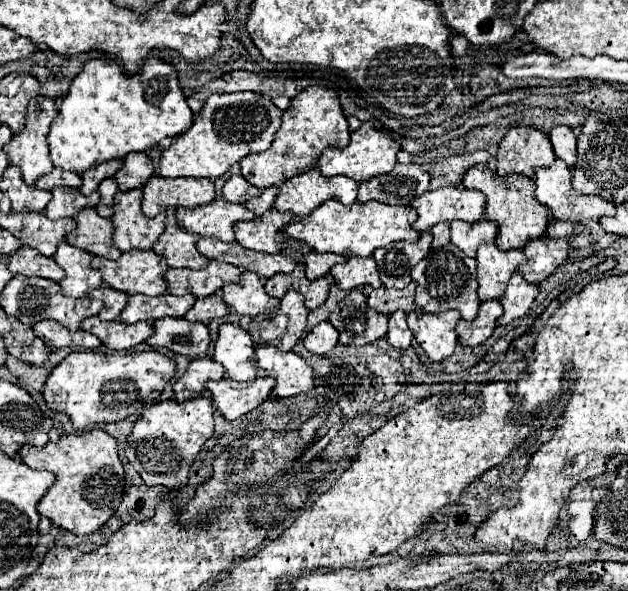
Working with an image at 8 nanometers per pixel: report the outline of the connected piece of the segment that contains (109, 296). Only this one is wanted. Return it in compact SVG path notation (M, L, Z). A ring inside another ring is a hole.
M98 287L98 289L94 289L94 291L90 293L90 297L92 297L92 299L100 299L100 301L104 303L104 309L100 311L98 317L100 317L102 321L114 321L114 319L120 317L120 313L122 313L122 309L126 307L130 295L120 293L120 291L116 291L116 289L112 289L112 287Z

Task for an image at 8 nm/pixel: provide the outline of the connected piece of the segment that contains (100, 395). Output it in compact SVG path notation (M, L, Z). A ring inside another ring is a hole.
M152 349L144 353L96 353L96 351L76 351L64 357L60 365L54 367L54 371L48 375L44 385L44 399L52 411L64 411L74 429L82 431L92 425L100 423L114 423L124 421L130 415L140 415L148 405L158 401L162 395L166 383L176 375L176 363L168 355Z

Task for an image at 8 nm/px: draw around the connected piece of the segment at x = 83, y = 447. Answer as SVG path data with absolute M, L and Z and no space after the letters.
M90 429L82 435L64 435L58 443L48 441L44 449L24 447L20 457L28 467L46 469L56 475L54 487L40 500L37 511L78 537L98 531L122 501L124 469L118 459L116 439L102 429Z

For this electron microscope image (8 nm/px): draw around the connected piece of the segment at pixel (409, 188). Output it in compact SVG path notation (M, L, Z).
M396 165L394 171L364 181L358 189L358 201L382 201L390 205L408 205L428 189L430 175L420 165Z

